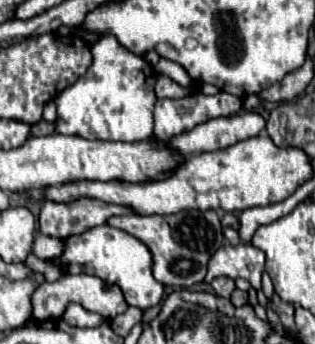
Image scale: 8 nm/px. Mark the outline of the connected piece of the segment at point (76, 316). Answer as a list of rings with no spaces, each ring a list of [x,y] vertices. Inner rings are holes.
[[[70,303],[62,315],[62,319],[68,323],[68,325],[76,325],[76,327],[96,327],[104,321],[102,315],[96,315],[96,313],[90,313],[86,311],[82,305],[78,303]]]

